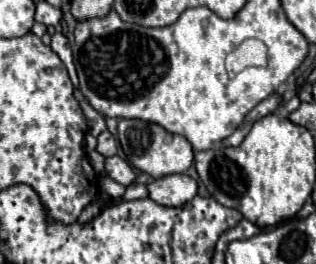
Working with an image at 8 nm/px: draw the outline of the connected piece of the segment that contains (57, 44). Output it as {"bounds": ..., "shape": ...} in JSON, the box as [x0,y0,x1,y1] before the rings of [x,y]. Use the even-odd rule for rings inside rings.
{"bounds":[50,33,78,87],"shape":[[[54,33],[54,35],[52,35],[52,43],[50,43],[50,47],[52,47],[52,51],[62,59],[62,63],[66,65],[66,69],[68,69],[68,73],[70,73],[72,83],[78,87],[76,69],[74,69],[74,63],[72,63],[72,51],[70,51],[70,47],[68,47],[66,37],[64,37],[62,33]]]}

